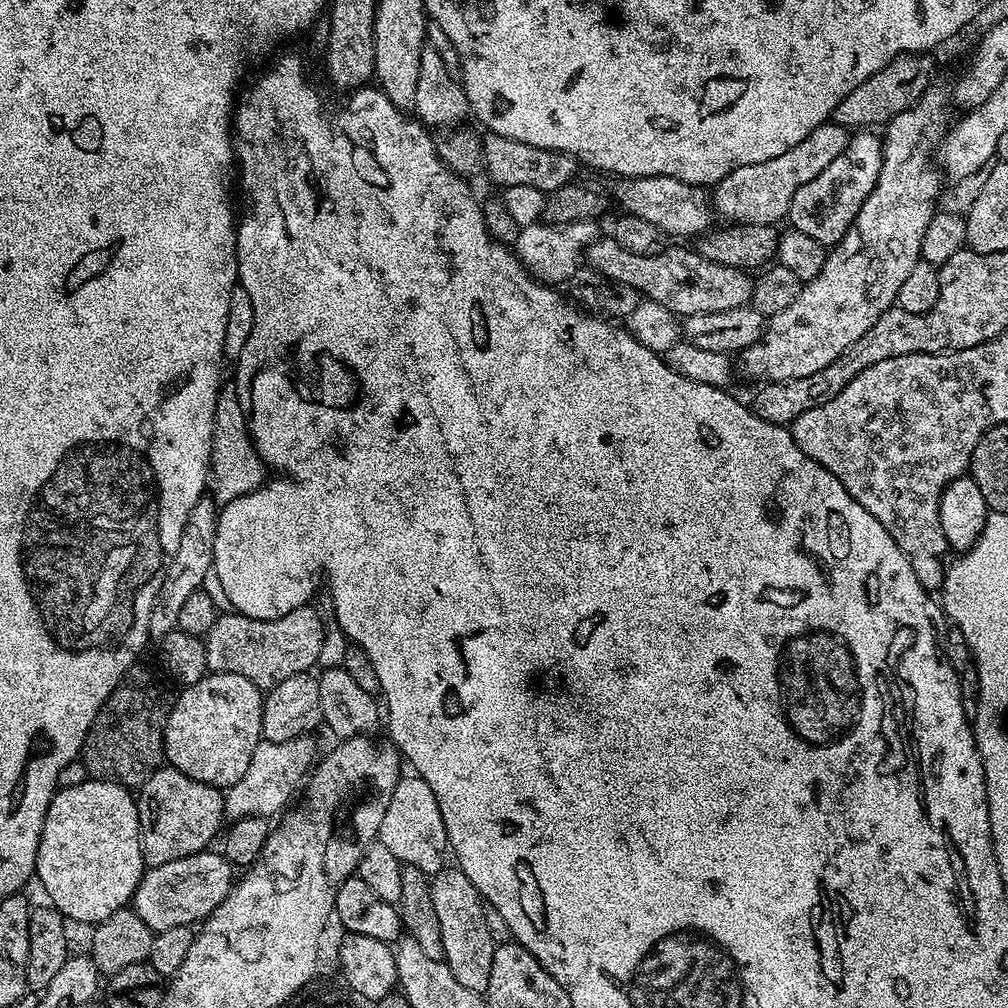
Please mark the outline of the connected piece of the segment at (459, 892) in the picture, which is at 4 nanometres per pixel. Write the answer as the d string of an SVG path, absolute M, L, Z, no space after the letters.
M445 867L431 877L431 898L442 929L444 960L462 986L484 994L489 988L490 971L496 949L488 930L488 912L470 878L467 878L459 868L451 867Z

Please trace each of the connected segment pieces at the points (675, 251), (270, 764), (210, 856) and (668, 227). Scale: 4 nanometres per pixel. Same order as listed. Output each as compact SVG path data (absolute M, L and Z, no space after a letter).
M601 235L586 249L586 264L587 267L594 269L595 272L600 272L608 280L622 282L626 286L634 286L634 290L638 290L643 299L661 303L680 318L718 310L743 308L752 299L753 277L745 269L734 265L720 265L718 262L707 260L691 247L688 249L668 246L663 252L649 256L630 254L630 250L622 250L622 246L618 246L618 242L614 242L609 236Z
M311 735L290 738L288 742L261 739L254 750L254 758L250 758L250 766L246 766L246 774L242 774L242 778L223 793L225 817L235 822L245 816L272 818L275 812L283 813L284 803L295 794L299 784L301 787L305 783L317 759L318 751L312 739Z
M212 850L175 859L163 866L148 868L141 877L130 904L133 912L150 926L153 933L192 926L203 921L228 896L234 884L232 872L234 873L233 865L221 853L214 854Z
M634 176L617 179L615 183L620 212L629 212L634 214L634 218L645 219L646 222L658 226L658 230L669 237L696 238L709 231L708 223L711 222L712 216L714 217L714 204L701 185L665 176Z

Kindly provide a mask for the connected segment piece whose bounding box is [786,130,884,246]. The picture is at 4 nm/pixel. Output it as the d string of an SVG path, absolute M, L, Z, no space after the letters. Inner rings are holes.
M856 130L849 135L848 145L818 178L810 178L806 186L798 186L794 198L788 207L787 223L791 227L802 230L802 234L810 234L818 243L835 246L848 233L858 210L862 210L862 202L874 190L878 182L878 174L884 161L884 142L872 130Z

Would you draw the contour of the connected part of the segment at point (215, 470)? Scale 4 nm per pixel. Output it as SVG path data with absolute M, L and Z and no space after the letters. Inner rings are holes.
M221 387L214 414L212 462L210 465L210 488L211 491L212 488L216 491L214 493L215 499L221 505L226 505L234 498L253 492L255 488L265 483L264 471L266 471L266 465L256 453L256 446L252 443L252 435L248 433L248 417L242 410L235 387Z

